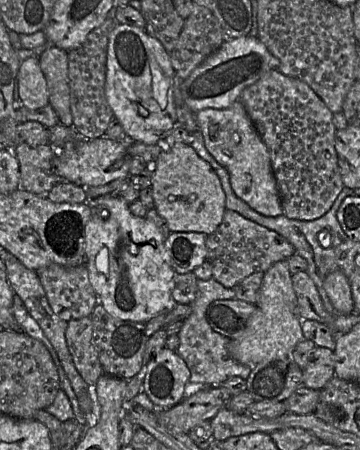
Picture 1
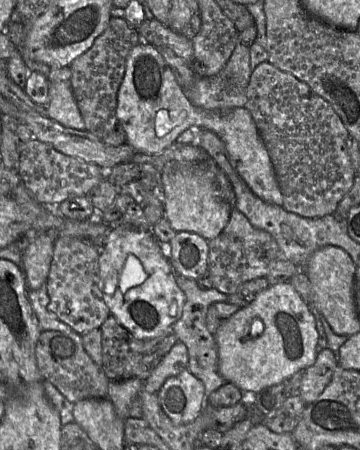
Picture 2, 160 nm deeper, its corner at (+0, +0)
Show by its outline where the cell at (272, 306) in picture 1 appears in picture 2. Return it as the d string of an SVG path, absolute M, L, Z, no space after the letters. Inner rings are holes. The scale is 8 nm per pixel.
M290 282L269 285L268 288L260 291L249 305L241 307L235 314L233 314L216 332L215 340L218 347L218 369L228 383L233 383L243 392L257 393L265 388L284 382L296 372L305 371L305 369L311 366L315 362L319 351L318 339L319 334L316 328L315 318L309 305L303 300L294 286Z

